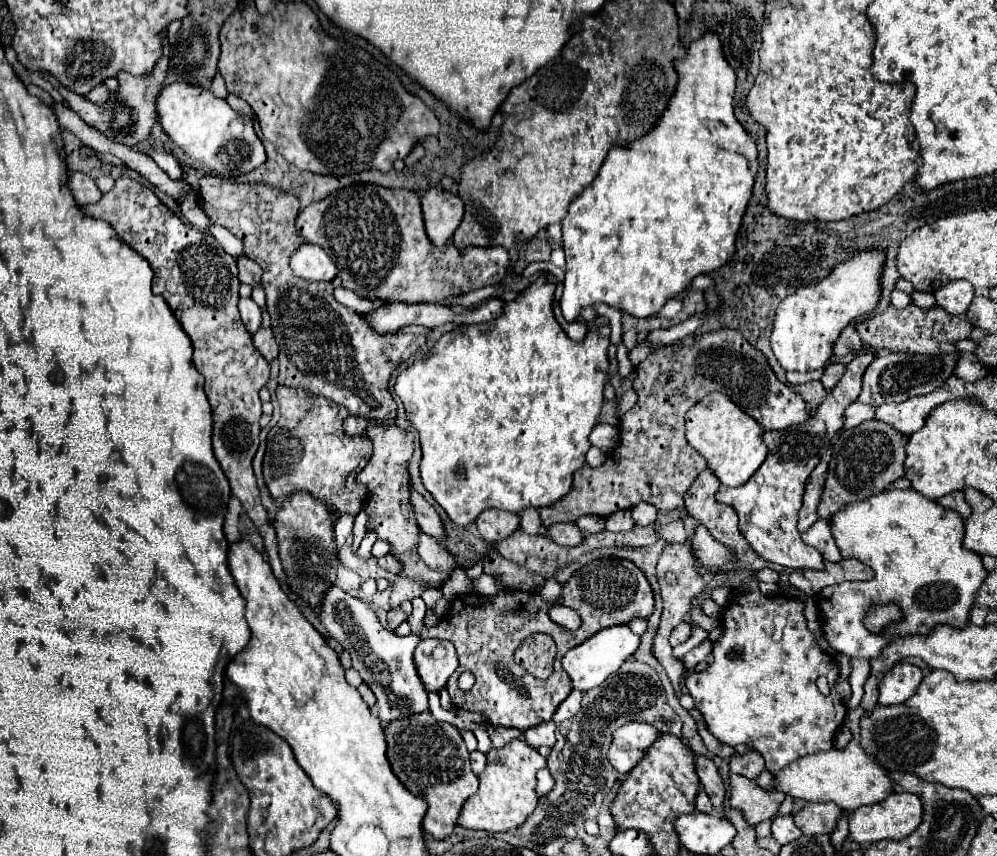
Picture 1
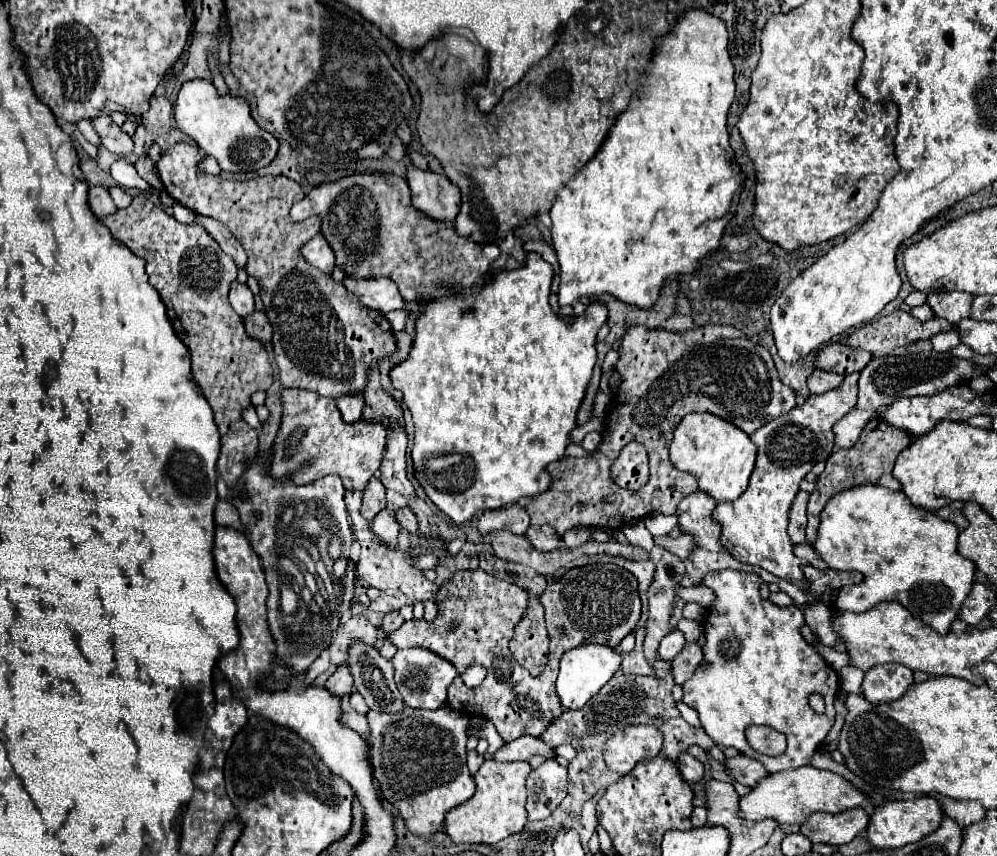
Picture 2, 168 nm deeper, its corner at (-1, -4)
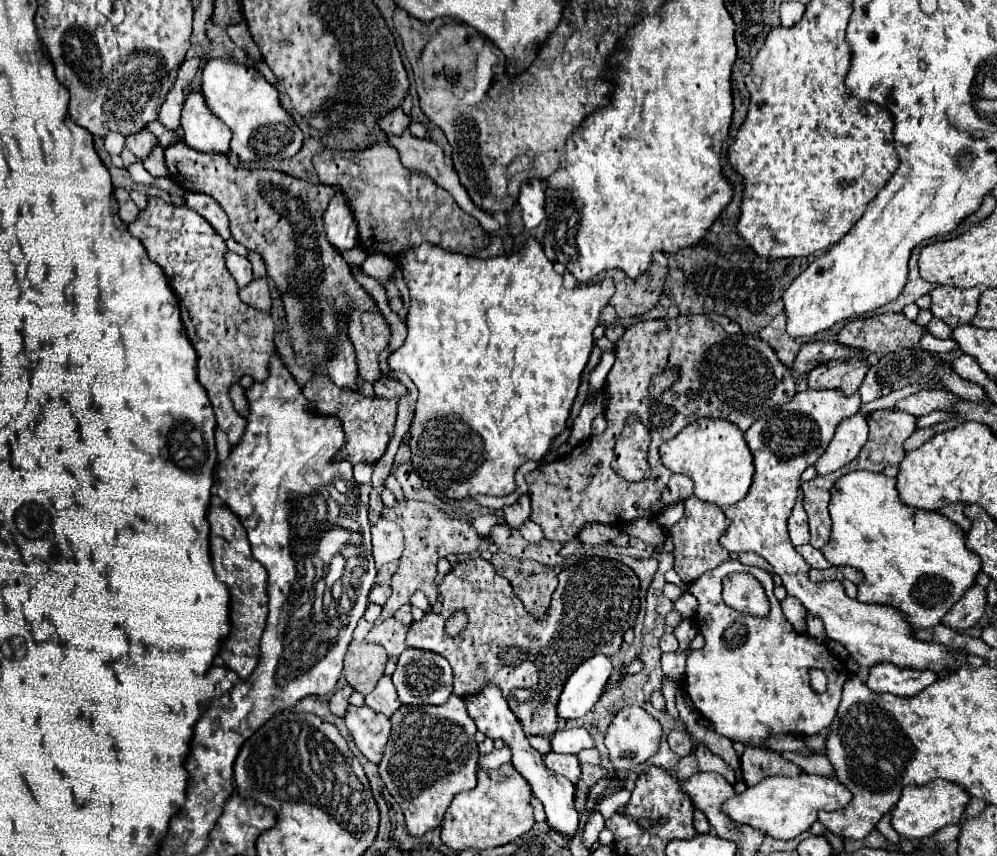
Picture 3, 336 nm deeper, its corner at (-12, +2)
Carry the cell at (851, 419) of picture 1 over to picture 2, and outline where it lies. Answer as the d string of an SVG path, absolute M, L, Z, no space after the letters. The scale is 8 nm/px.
M852 409L848 415L844 415L834 427L834 447L836 449L848 449L858 441L858 435L864 427L864 423L868 423L868 419L872 419L876 413L874 411L860 411L860 409Z

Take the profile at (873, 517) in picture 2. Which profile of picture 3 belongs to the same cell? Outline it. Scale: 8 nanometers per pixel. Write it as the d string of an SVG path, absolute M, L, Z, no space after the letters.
M853 471L843 475L831 489L829 513L833 519L833 531L829 543L821 547L825 558L833 566L849 565L863 571L865 581L859 583L857 599L863 603L899 607L915 629L931 629L939 625L959 597L975 585L975 577L981 571L981 561L979 555L965 547L963 529L937 511L905 505L899 497L895 479L885 477L883 473Z

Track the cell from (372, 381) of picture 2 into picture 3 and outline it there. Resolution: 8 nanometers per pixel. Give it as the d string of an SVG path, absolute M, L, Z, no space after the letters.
M351 311L349 313L349 339L357 353L359 375L363 381L377 383L381 379L379 353L389 345L391 331L379 313Z

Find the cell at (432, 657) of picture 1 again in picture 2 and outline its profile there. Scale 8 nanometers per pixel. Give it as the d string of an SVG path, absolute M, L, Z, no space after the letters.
M402 649L392 657L394 665L394 681L402 695L404 705L414 709L438 709L446 705L446 689L456 677L456 669L450 667L446 659L436 657L432 651L424 649Z

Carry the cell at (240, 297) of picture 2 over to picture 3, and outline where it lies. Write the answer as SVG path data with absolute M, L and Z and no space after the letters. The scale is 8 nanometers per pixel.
M229 251L225 261L227 261L227 269L231 271L231 275L239 287L243 287L243 285L247 285L247 281L251 281L253 271L251 271L251 263L247 257L241 257L241 255Z

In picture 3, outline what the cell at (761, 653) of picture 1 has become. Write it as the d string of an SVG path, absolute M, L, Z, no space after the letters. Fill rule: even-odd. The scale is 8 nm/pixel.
M727 559L723 565L703 573L699 581L689 585L689 593L699 601L695 621L705 635L705 647L689 653L685 671L689 677L689 689L687 677L683 689L689 693L695 709L713 723L713 729L717 727L717 733L753 747L763 747L765 739L777 733L799 737L821 733L835 719L843 685L851 677L845 661L829 653L829 649L817 643L811 635L793 629L781 611L774 588L772 576L765 569L743 565L737 559ZM735 571L747 571L761 581L771 603L767 617L743 615L723 603L723 577ZM811 669L821 669L827 675L829 683L825 693L813 691L809 679Z

